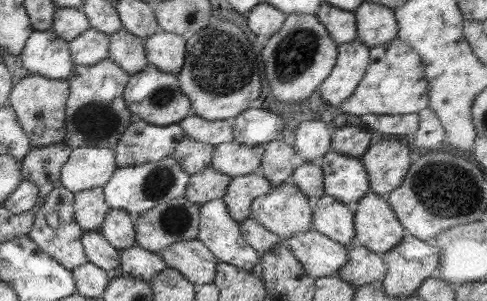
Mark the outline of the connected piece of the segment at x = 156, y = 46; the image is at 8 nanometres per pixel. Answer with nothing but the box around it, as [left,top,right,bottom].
[144,31,186,76]

